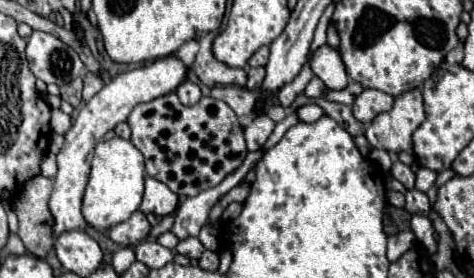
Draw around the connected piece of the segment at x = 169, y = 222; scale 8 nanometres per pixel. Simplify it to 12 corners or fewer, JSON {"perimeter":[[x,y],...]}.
{"perimeter":[[175,214],[162,217],[161,222],[152,227],[149,236],[158,235],[170,231]]}

